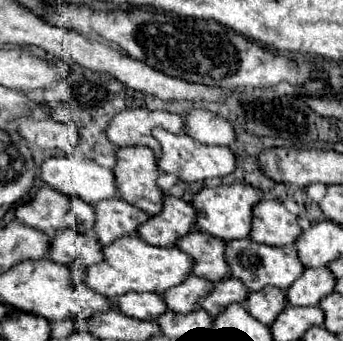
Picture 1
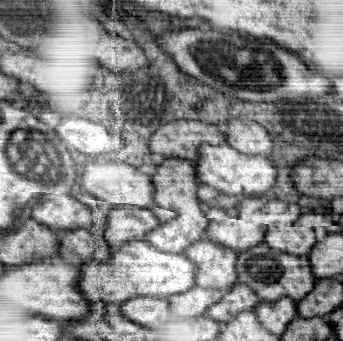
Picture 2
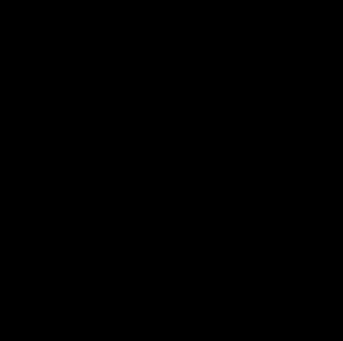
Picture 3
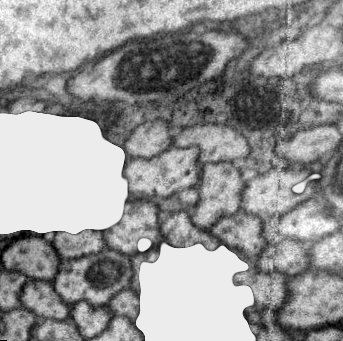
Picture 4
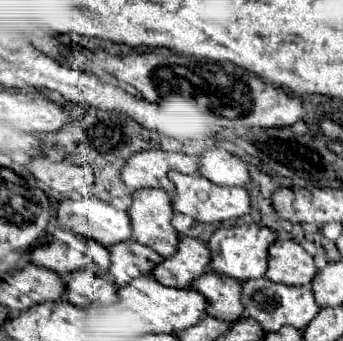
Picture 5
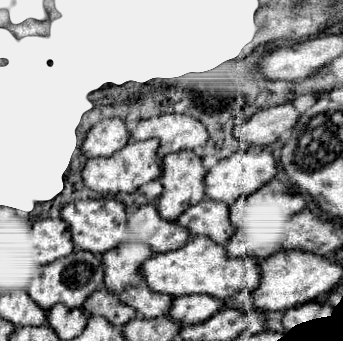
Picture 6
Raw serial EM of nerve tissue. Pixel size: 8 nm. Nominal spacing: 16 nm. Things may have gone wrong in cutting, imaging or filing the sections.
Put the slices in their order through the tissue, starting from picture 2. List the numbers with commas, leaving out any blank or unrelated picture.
2, 4, 6, 5, 1

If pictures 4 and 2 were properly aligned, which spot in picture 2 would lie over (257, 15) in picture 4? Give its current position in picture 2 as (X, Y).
(145, 10)

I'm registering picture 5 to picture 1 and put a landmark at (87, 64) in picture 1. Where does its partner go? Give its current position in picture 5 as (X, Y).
(103, 106)

